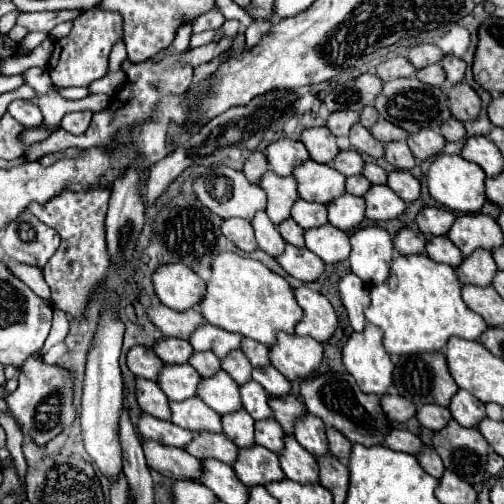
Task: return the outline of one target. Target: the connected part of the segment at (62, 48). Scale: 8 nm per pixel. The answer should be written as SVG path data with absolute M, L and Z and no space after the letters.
M87 9L75 19L75 31L71 37L55 41L55 49L49 61L51 79L57 87L87 87L93 81L105 77L109 53L123 37L123 19L119 13L103 9Z

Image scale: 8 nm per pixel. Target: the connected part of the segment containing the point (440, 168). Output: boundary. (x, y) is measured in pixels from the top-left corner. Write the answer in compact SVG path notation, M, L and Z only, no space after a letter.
M437 155L427 173L427 187L435 201L455 213L479 213L487 201L485 197L485 173L479 165L471 165L461 155Z

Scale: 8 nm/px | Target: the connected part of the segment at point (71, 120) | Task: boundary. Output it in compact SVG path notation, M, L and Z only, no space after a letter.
M77 111L77 113L67 113L61 121L61 127L73 135L81 135L87 131L91 123L91 111Z

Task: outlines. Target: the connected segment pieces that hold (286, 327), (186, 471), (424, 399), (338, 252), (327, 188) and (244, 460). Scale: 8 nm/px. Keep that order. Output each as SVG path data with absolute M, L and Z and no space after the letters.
M221 253L215 257L213 275L207 281L207 295L199 307L207 323L225 331L241 333L269 347L271 341L275 341L275 333L295 333L295 325L303 319L303 309L299 309L293 287L287 279L255 259L235 253Z
M145 441L143 451L147 457L147 465L157 469L161 475L169 479L199 479L203 475L203 461L191 457L185 449L165 447L155 441Z
M419 353L419 355L401 355L395 365L395 387L399 395L413 401L417 407L423 407L427 403L437 403L443 407L449 407L451 397L459 391L455 385L455 379L451 377L447 369L445 355L439 353Z
M327 223L319 229L317 227L307 229L305 231L305 245L309 251L313 251L317 257L321 257L329 265L345 261L351 251L349 235L341 229L335 229L331 223Z
M305 161L295 169L293 177L297 179L301 199L305 201L327 205L345 193L345 177L335 167L317 161Z
M253 445L249 449L239 449L239 457L233 465L237 477L247 485L269 485L273 481L281 481L285 477L281 465L279 465L279 455L263 449L259 445Z

